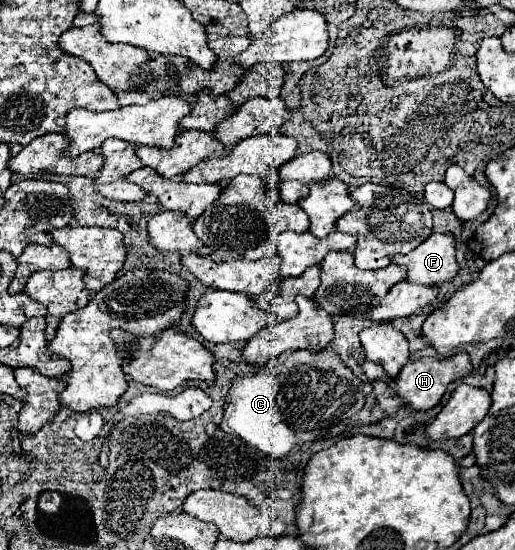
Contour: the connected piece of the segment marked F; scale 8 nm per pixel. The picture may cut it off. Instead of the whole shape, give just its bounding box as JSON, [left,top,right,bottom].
[393,233,459,283]

